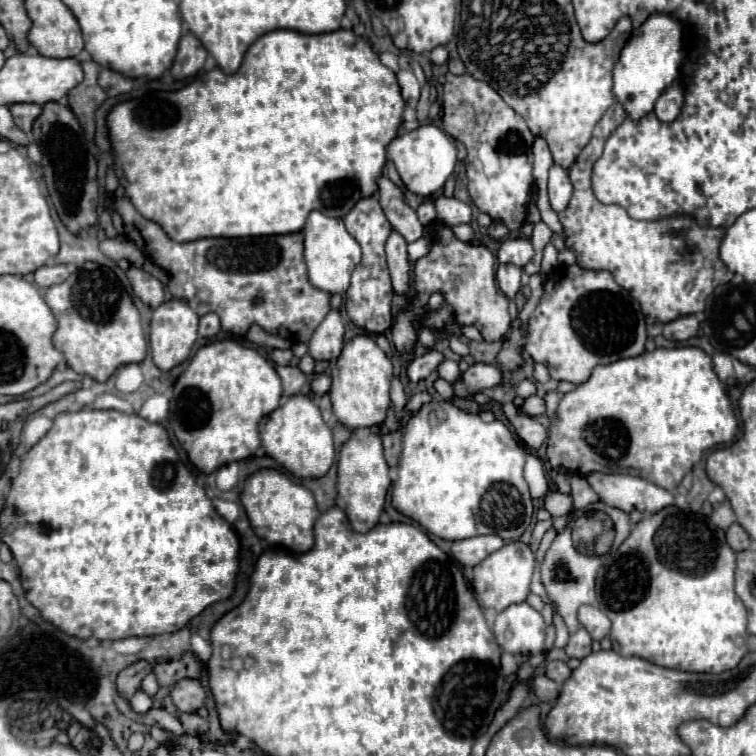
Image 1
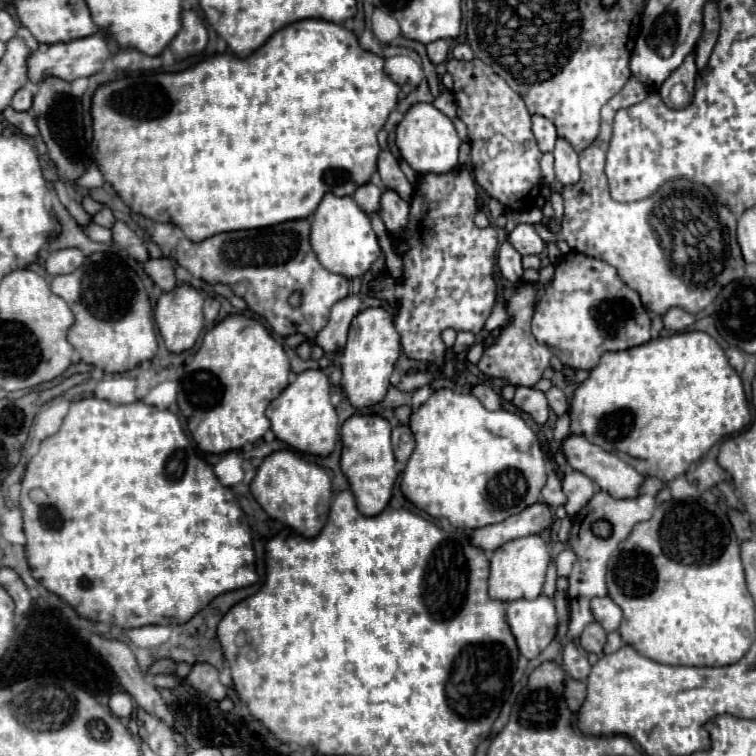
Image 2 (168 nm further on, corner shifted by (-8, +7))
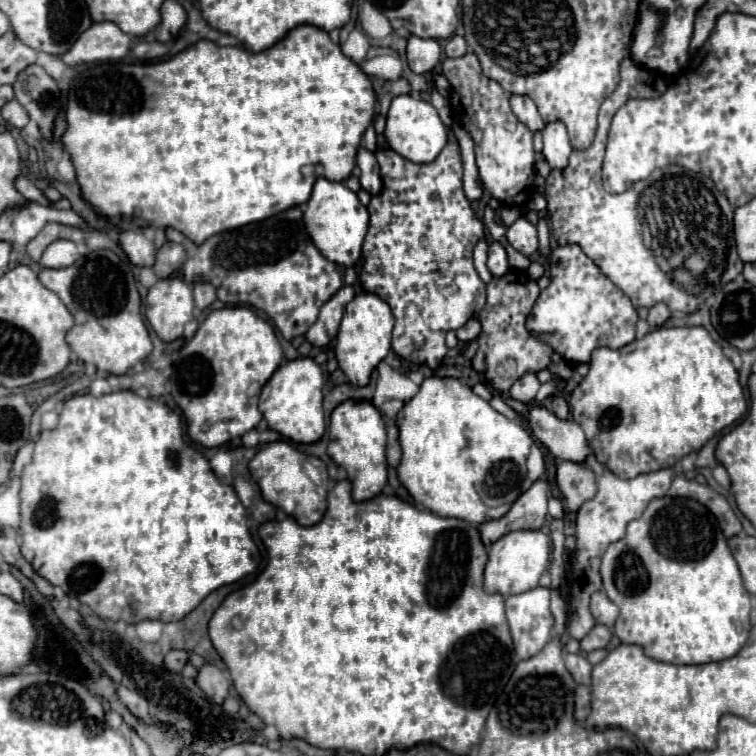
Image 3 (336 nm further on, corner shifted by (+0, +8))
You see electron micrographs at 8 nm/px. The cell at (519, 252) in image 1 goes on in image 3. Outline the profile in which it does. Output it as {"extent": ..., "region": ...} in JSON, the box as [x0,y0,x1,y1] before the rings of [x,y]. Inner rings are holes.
{"extent":[507,218,537,256],"region":[[[519,218],[507,228],[507,242],[525,256],[537,252],[537,228],[527,220]]]}

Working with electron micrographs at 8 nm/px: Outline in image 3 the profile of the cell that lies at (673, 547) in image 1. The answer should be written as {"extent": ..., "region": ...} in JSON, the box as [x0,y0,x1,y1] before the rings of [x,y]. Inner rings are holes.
{"extent":[599,496,751,664],"region":[[[663,496],[651,500],[643,516],[629,522],[625,538],[609,544],[601,558],[599,572],[603,592],[621,610],[613,628],[615,636],[623,644],[641,646],[647,656],[653,656],[653,660],[669,664],[707,664],[735,656],[747,642],[751,628],[751,596],[741,582],[737,562],[733,560],[717,518],[693,498],[687,498],[687,522],[685,498]]]}

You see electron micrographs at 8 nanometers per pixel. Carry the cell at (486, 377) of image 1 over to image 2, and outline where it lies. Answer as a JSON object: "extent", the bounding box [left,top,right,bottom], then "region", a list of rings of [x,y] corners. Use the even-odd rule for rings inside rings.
{"extent":[477,281,553,387],"region":[[[521,281],[519,285],[515,285],[511,289],[511,295],[507,299],[507,313],[511,323],[507,323],[501,329],[499,341],[489,345],[481,357],[481,361],[477,363],[477,367],[487,375],[487,377],[499,377],[505,379],[507,383],[519,387],[519,385],[527,385],[533,387],[541,377],[543,371],[549,367],[549,361],[553,357],[553,351],[547,345],[539,345],[531,333],[531,317],[535,313],[537,307],[537,289],[533,283],[529,281]]]}

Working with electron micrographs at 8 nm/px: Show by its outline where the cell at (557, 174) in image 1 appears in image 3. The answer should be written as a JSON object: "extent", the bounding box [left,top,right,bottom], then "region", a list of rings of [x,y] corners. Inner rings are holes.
{"extent":[543,122,571,170],"region":[[[551,122],[543,130],[543,156],[551,168],[561,170],[567,166],[571,156],[571,144],[563,122]]]}

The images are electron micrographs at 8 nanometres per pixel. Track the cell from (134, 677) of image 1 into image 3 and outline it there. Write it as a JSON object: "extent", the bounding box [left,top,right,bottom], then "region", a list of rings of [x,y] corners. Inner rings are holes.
{"extent":[163,650,187,672],"region":[[[171,650],[165,660],[163,660],[163,666],[169,670],[169,672],[179,672],[187,662],[187,652],[183,650]]]}

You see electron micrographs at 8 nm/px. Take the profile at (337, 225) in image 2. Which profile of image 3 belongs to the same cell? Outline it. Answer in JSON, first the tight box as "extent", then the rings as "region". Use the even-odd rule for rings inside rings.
{"extent":[303,178,369,268],"region":[[[319,178],[313,186],[313,194],[309,202],[305,204],[303,222],[313,244],[327,260],[333,260],[335,264],[343,268],[351,268],[359,262],[361,246],[367,234],[367,224],[369,224],[369,212],[359,202],[357,194],[351,192],[347,186]]]}

